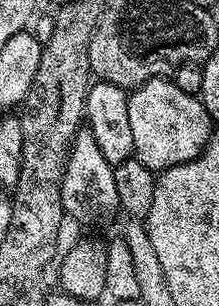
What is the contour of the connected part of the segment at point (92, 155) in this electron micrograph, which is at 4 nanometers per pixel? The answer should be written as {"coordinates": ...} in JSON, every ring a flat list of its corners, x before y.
{"coordinates":[[89,130,79,131,70,144,66,166,62,169,61,198,63,213,71,216,81,226,110,224,114,215,119,215,114,165,108,162,108,158,104,158,104,154,100,154,96,138,92,138]]}

